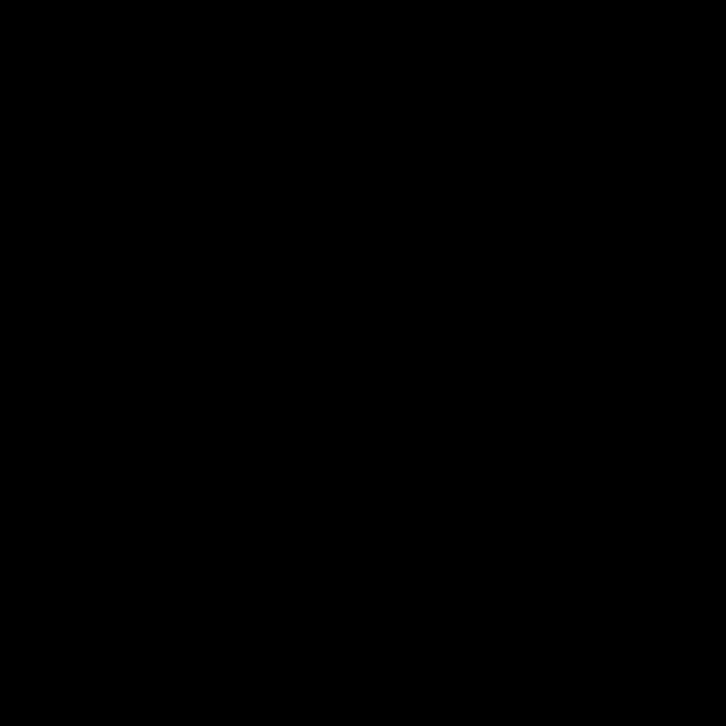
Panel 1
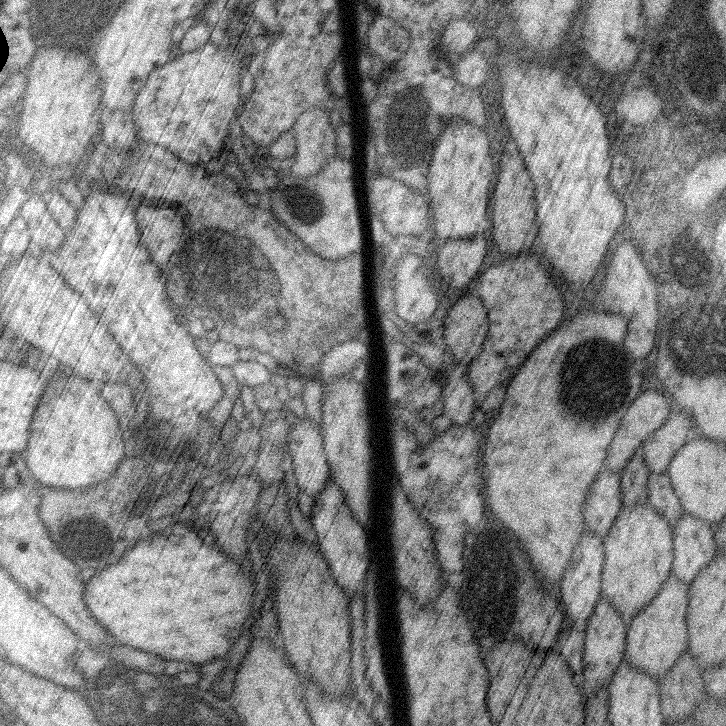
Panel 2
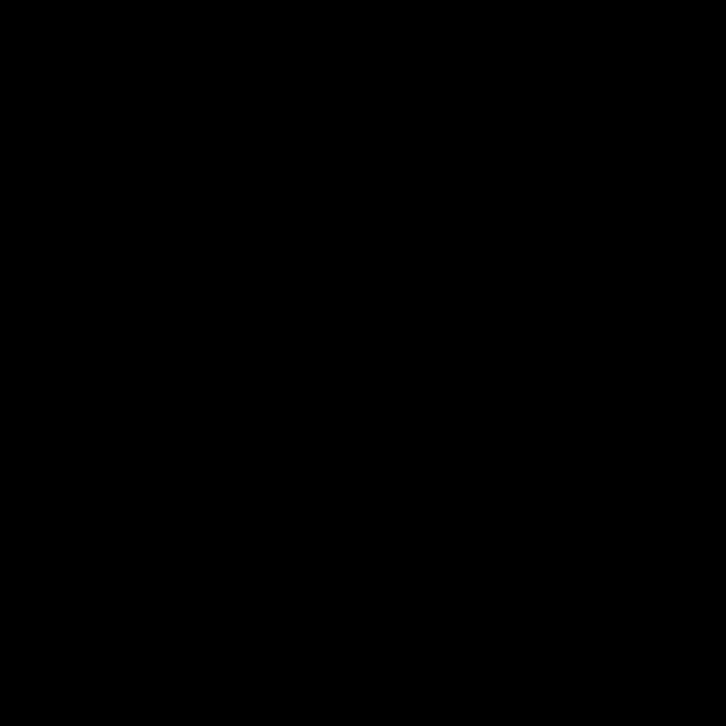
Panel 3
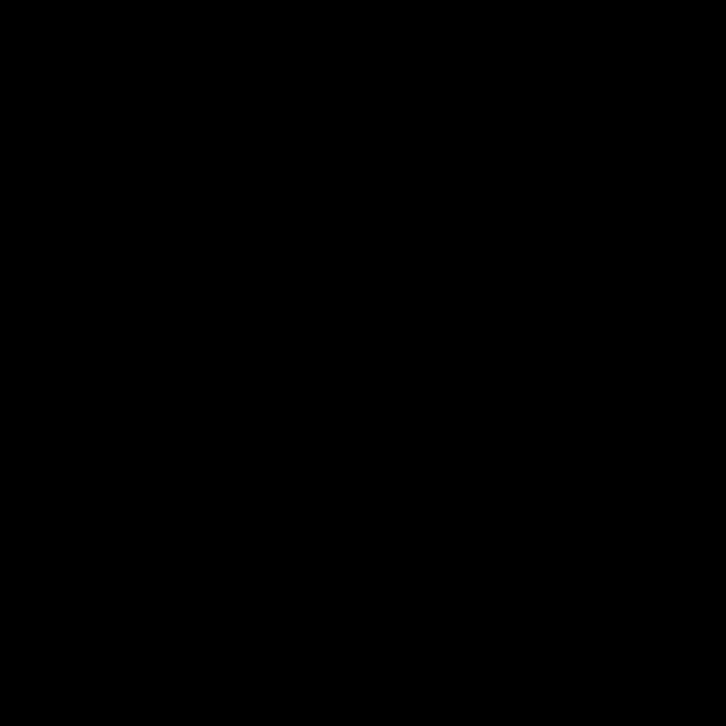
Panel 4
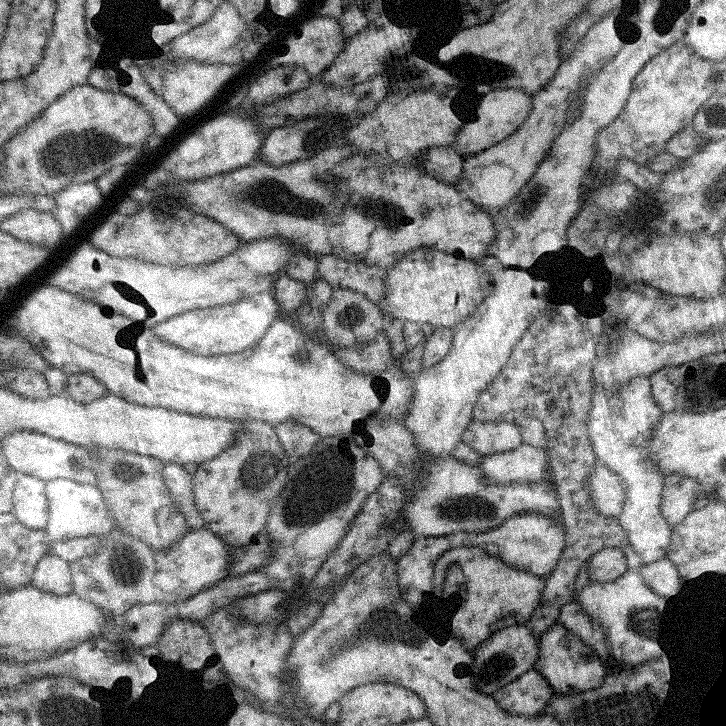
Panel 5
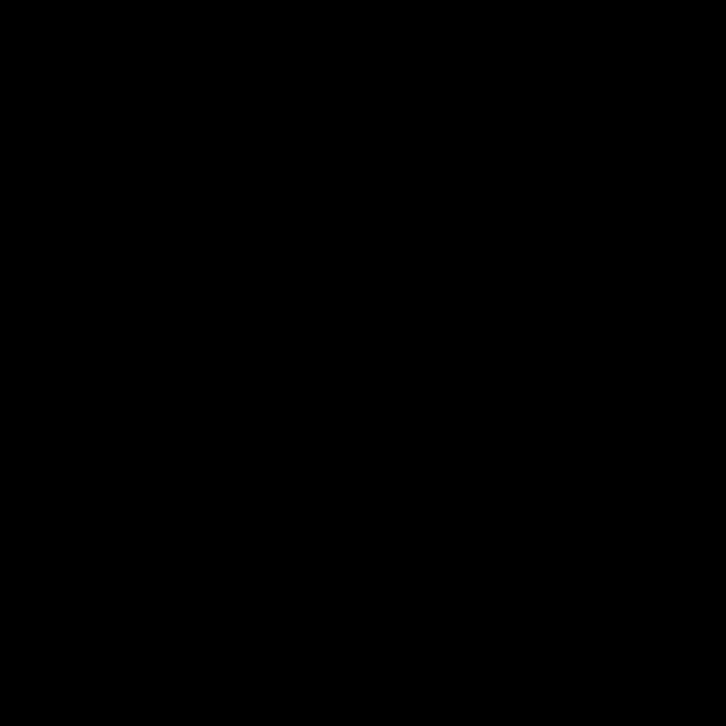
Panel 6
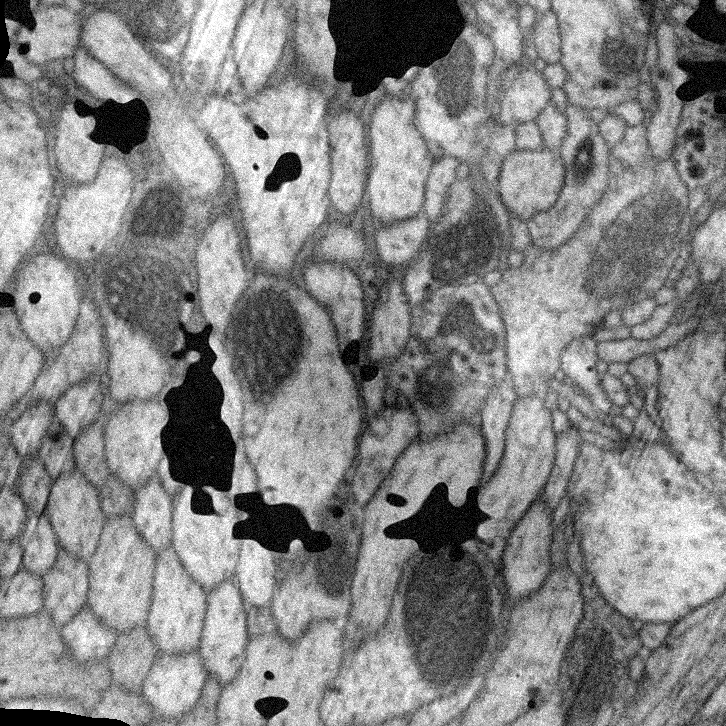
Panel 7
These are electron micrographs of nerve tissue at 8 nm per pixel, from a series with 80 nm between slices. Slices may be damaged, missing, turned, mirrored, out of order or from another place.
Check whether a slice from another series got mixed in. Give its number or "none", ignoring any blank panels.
5

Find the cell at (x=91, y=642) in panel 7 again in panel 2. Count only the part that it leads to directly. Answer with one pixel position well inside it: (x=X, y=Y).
(x=724, y=681)

